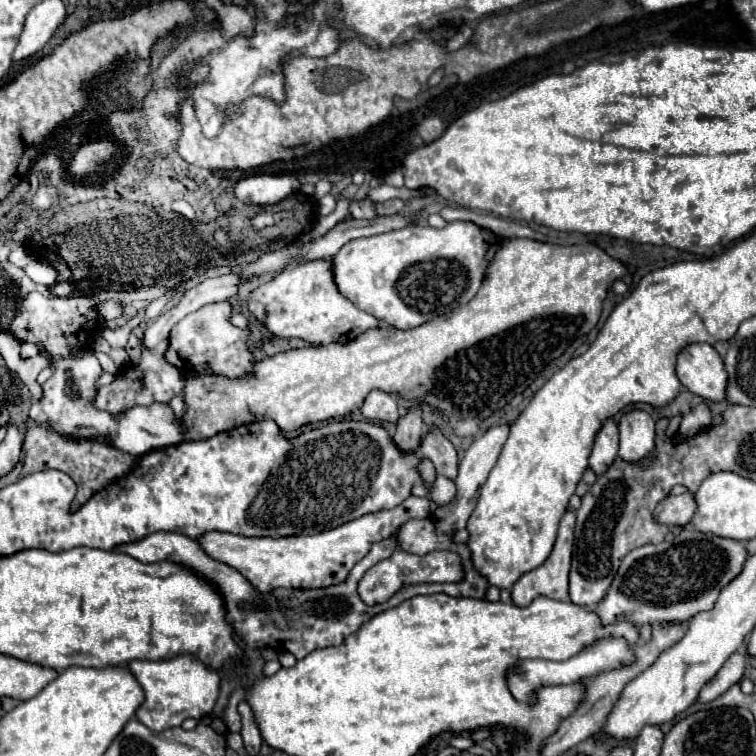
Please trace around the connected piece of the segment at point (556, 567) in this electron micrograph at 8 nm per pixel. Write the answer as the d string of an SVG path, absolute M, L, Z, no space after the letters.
M568 510L562 520L560 520L560 528L558 528L558 536L552 548L552 554L548 556L548 560L526 572L514 586L512 586L512 602L516 606L528 606L536 596L548 596L554 600L570 600L568 596L568 572L570 572L570 560L572 560L572 542L574 542L574 528L576 523L576 514L572 510Z

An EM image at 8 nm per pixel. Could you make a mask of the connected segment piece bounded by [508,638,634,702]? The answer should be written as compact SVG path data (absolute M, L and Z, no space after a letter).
M610 638L610 640L602 640L594 646L584 648L580 654L572 656L566 662L544 662L544 660L520 662L520 668L508 678L508 686L510 686L512 696L516 696L516 700L532 702L532 692L542 684L574 684L582 678L594 678L600 672L632 664L632 660L634 660L632 646L628 646L626 640L622 640L622 638Z

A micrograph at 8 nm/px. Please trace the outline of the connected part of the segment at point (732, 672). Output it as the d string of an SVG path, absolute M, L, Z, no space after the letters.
M734 652L726 660L726 664L718 670L718 674L702 688L698 702L710 702L720 694L724 694L732 684L738 684L742 680L744 670L746 670L746 656L742 652Z

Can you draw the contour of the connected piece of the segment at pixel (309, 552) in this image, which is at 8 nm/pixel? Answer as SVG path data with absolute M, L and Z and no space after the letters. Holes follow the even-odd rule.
M408 496L400 506L392 510L380 510L376 514L366 514L338 528L318 532L314 536L284 536L284 538L248 538L230 532L204 532L196 538L200 548L214 560L236 568L258 592L272 592L276 588L298 588L314 590L346 582L350 570L360 562L372 542L392 536L402 524L412 518L426 518L430 514L428 498ZM262 560L262 562L260 562ZM262 564L262 566L260 566Z

